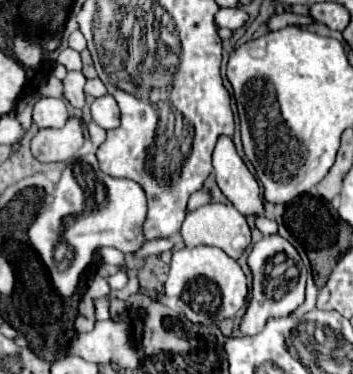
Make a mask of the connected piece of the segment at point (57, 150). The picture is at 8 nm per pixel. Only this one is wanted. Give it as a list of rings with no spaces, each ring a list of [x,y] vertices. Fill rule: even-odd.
[[[70,118],[64,128],[40,130],[32,138],[32,154],[40,162],[70,162],[84,142],[82,118]]]

